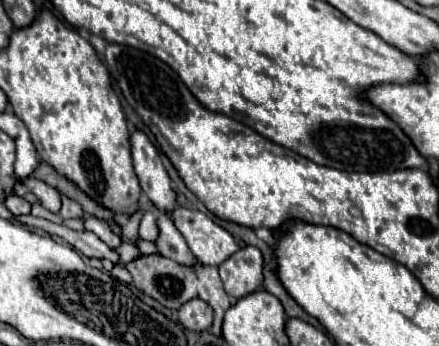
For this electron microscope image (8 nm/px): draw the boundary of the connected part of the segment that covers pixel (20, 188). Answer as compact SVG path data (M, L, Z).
M28 177L28 179L22 179L22 181L16 185L16 193L18 193L18 195L24 195L24 193L28 193L28 191L32 191L32 193L40 199L42 207L46 207L48 211L52 211L52 213L58 213L58 211L60 211L62 201L60 201L60 193L58 193L54 187L46 185L44 181L38 181L38 179L34 179L34 177Z

